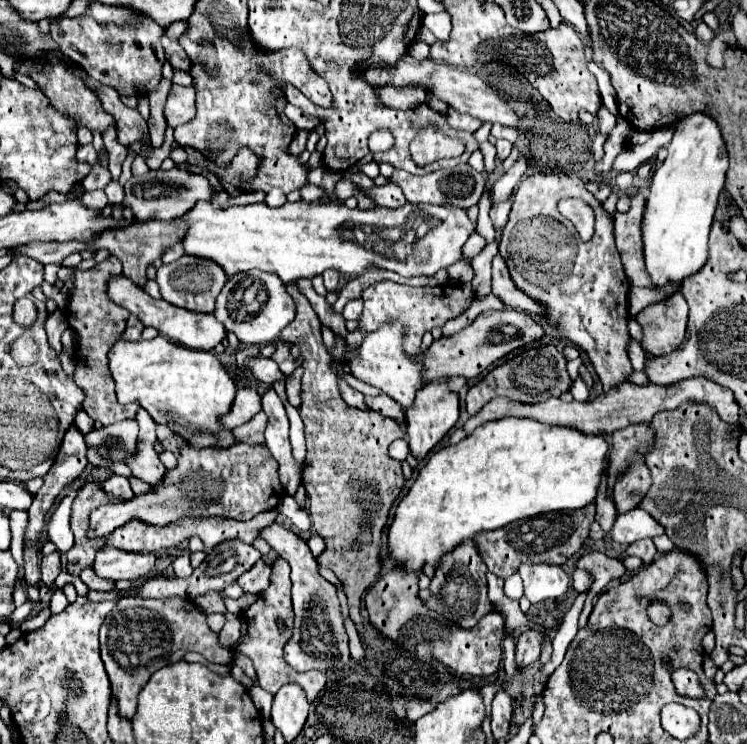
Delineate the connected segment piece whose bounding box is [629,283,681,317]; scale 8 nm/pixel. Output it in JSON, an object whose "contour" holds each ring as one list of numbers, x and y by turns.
{"contour":[[681,283,679,285,665,285,661,289,639,289,639,287,633,287,631,293,629,293,629,311,635,317,643,307,647,307,651,303,657,303,657,301,663,301,663,299,667,299,671,293,675,293,679,289,681,289]]}

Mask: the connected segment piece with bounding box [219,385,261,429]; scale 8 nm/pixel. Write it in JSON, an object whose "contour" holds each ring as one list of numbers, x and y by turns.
{"contour":[[241,385,237,389,231,411,225,413,223,417,219,417,219,425,223,425,223,429,235,429,235,427,247,423,259,411,261,411,261,397,251,387]]}

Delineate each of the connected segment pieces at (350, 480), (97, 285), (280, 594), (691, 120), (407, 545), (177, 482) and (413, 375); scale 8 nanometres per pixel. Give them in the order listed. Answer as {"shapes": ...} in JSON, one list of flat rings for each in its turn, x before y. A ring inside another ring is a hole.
{"shapes":[[[287,283,287,293,293,297,297,313,283,329,281,339,289,345,299,345,303,355,303,387,301,387,301,419,305,423,307,459,303,465,303,487,309,495,309,515,313,531,325,541,325,551,317,557,321,567,331,569,345,585,349,619,355,625,363,623,361,597,377,579,381,531,387,523,393,501,399,497,405,477,401,463,389,457,389,445,403,437,399,425,375,411,359,411,341,399,341,389,335,371,329,367,331,357,321,339,321,321,297,283],[369,525,371,539,359,539,361,527]],[[107,257,103,263,97,263,93,269,77,271,75,273,75,291,69,301,69,325,79,337,79,345,75,351,75,383,83,389,83,409,89,413,91,419,99,419,101,425,111,425,115,421,123,419,135,419,137,405,121,405,115,399,115,385,111,381,111,375,107,373,107,351,117,341,119,333,125,329,129,311,123,307,117,307,111,303,111,299,105,293,107,277,121,273,121,261,117,257]],[[279,557,273,563,273,575,271,575,269,589,265,589,259,595,259,599,247,611,243,611,243,615,241,615,241,623,243,623,241,625,241,639,233,647,233,651,251,657,251,661,253,661,253,665,257,669,257,683,265,691,275,695,283,685,295,683,305,691,307,701,313,703,317,699,317,695,326,687,326,674,321,671,297,672,283,659,283,645,287,643,287,637,291,637,291,629,293,629,289,573,291,573,289,563,283,557]],[[691,113,675,125,667,151,667,159,653,173,641,227,645,269,657,287,667,281,683,281,707,261,709,227,729,169,721,127,705,113]],[[497,419,497,421,491,421,491,423,485,423,483,427,477,427,473,431,473,435,465,437,463,441,459,441,457,445,451,445,451,447,443,447,439,449,437,453,433,453,429,457,429,461,425,463,425,467,417,473,413,485,407,489,407,493,401,497,399,505,397,505,397,511,395,511,395,517,393,517,393,523,389,527,389,533,387,533,387,545,389,545,389,557,393,561,395,567,399,567,401,571,405,573,415,573,415,575,421,575,423,573,423,565,429,563,431,567,437,567,441,563,441,559,451,553,457,545,461,545,465,539,471,539,475,537,477,533,481,531,489,531,489,529,499,529,499,527,505,527,513,521,519,521,519,519,527,519,527,517,533,517,533,515,541,515,541,513,549,513,549,511,563,511,563,509,581,509,589,503,595,501,595,493,597,493,597,485,599,485,599,473,603,471,603,465,605,465,605,457,609,453,609,443,605,439,605,435,583,435,579,433,577,429,569,429,569,427,551,427,551,425,541,425,539,421,533,421,533,419]],[[233,445,233,447,209,447,209,449,181,449,177,467,167,471,167,477,153,487,151,493,137,495,131,503,95,509,91,513,91,537,111,533,115,525,123,525,131,517,139,517,151,525,165,525,177,521,181,515,203,517,233,517,237,521,249,521,263,511,277,509,285,497,285,487,279,481,279,463,273,459,267,445]],[[383,325,379,327,377,331,369,333,365,339,363,339,363,345,359,345,357,349,351,349,349,347,349,371,353,377,373,385,373,387,379,387,383,393,387,393,389,397,393,397,395,401,399,401,405,409,413,403,413,397,415,397,415,391,419,387,423,387,421,383,421,367,415,365,403,351,401,347,401,327,399,325]]]}

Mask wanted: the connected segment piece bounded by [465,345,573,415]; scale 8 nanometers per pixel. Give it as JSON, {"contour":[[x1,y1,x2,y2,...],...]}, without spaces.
{"contour":[[543,345,543,347,533,347,533,349,519,349,515,357,505,361,503,365,495,367,489,371,479,383,475,383,467,391,467,413,475,415,487,401,505,395,513,401,521,403,539,403,549,397,559,397,561,393,569,391,573,385,569,373,567,373,567,357,563,355,561,349,555,345]]}

